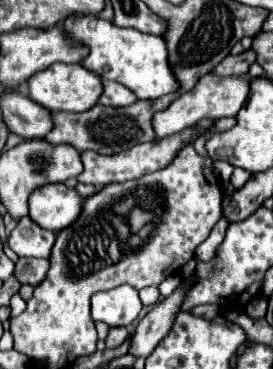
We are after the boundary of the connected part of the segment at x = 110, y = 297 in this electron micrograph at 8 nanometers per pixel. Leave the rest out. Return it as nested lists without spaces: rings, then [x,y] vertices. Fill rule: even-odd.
[[[120,285],[110,291],[100,291],[92,297],[92,319],[102,321],[108,327],[126,327],[130,325],[142,309],[138,291]]]

